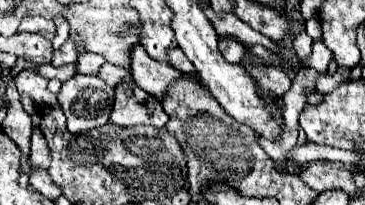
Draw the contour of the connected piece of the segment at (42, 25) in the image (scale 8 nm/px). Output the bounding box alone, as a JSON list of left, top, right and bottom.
[20,18,56,40]

